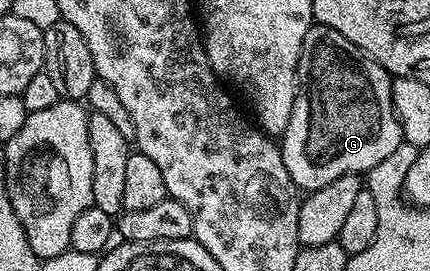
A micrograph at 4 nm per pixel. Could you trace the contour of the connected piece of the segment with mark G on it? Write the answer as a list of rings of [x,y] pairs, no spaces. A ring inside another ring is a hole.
[[[315,23],[309,33],[305,33],[299,54],[293,113],[281,136],[285,169],[289,169],[289,177],[300,192],[325,189],[325,185],[329,185],[329,181],[337,181],[337,177],[369,172],[405,142],[399,119],[395,116],[392,82],[393,76],[380,63],[357,49],[349,37],[341,37],[337,29],[329,29],[329,25],[324,23]]]

